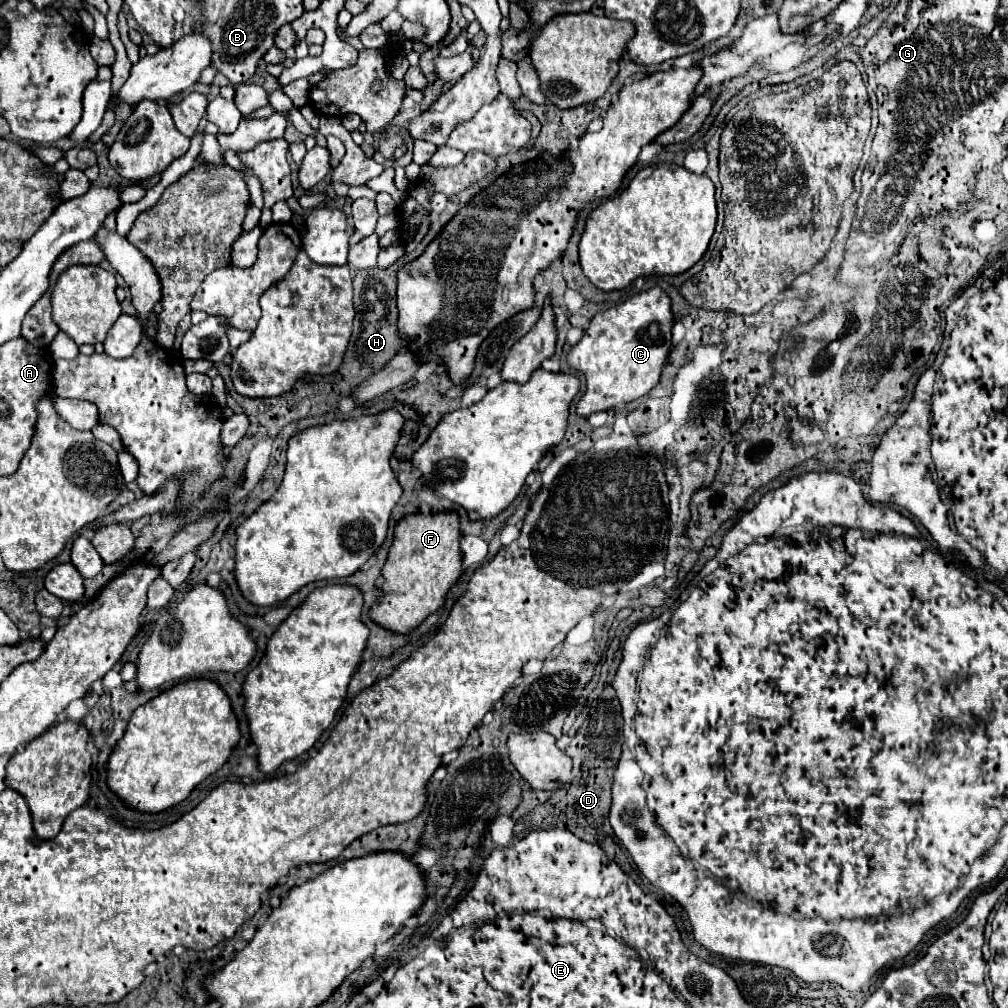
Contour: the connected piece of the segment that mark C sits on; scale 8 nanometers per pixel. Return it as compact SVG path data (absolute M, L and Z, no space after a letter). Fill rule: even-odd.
M659 286L635 294L615 308L595 314L583 338L567 356L569 366L583 372L587 378L587 390L577 402L577 414L587 418L597 410L629 404L651 392L669 358L671 328L671 298Z

